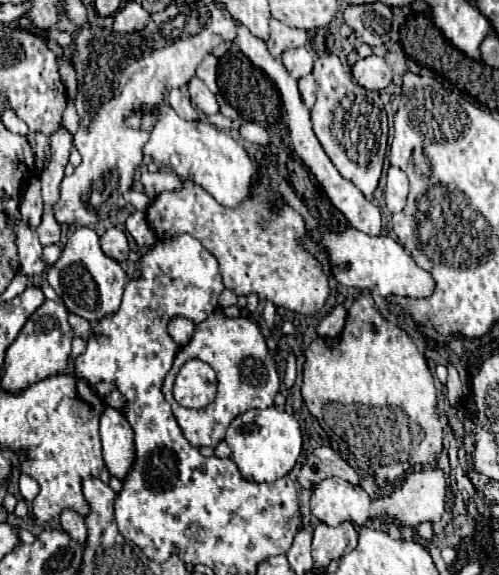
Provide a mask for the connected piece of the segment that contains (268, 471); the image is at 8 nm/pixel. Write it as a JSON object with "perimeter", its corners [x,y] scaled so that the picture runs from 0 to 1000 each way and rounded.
{"perimeter":[[[555,708],[499,711],[471,725],[455,746],[451,767],[467,784],[463,798],[475,805],[487,833],[511,840],[535,840],[571,830],[603,791],[603,743],[587,722],[575,722]]]}

